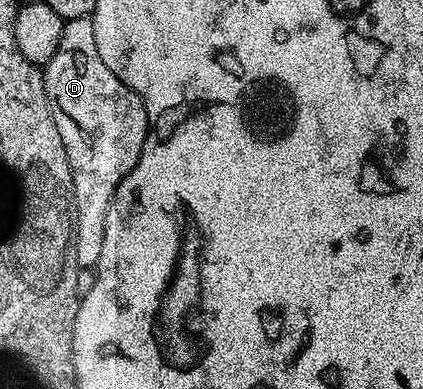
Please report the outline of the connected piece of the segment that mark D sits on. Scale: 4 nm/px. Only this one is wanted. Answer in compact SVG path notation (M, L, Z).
M82 17L66 22L63 27L63 38L59 44L57 55L42 66L45 79L45 91L53 111L53 119L57 123L57 131L61 135L61 143L65 143L65 151L69 155L69 167L73 171L73 187L75 188L75 246L77 247L77 263L84 269L94 270L101 259L101 247L105 244L105 215L109 215L109 207L121 179L137 167L143 145L147 142L147 112L145 103L129 88L109 67L105 67L105 59L97 52L97 31L93 31L91 17Z

